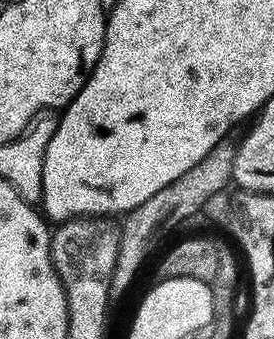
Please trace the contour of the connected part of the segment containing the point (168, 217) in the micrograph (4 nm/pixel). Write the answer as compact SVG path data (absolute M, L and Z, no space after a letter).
M227 138L216 142L188 174L180 174L176 182L164 186L148 202L136 206L131 212L125 213L120 224L120 235L118 237L118 257L116 258L116 270L112 274L112 286L110 287L111 305L118 306L118 303L126 296L126 291L134 284L134 279L138 276L138 271L142 268L142 263L146 260L146 255L154 248L154 243L165 234L169 228L177 226L181 220L186 220L189 216L194 216L203 211L212 198L212 194L220 194L231 187L234 179L234 159L236 158L236 144L233 139Z

